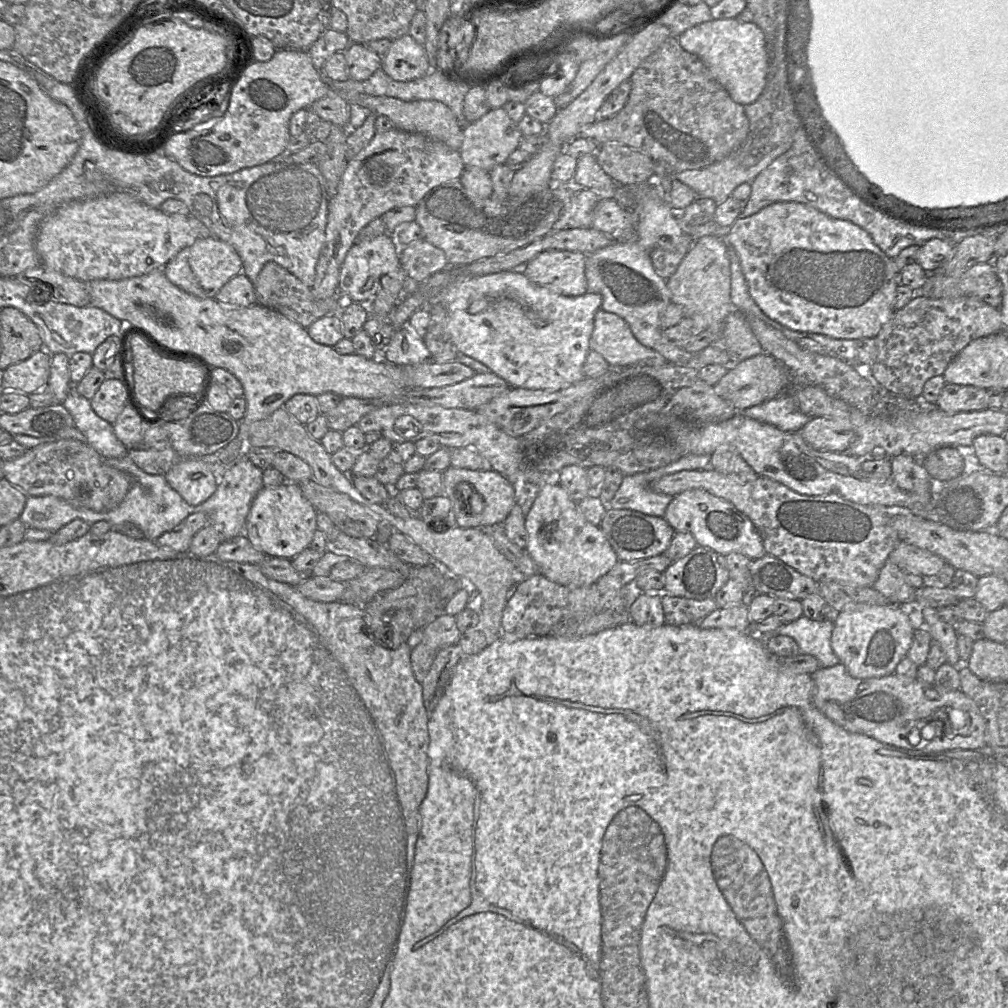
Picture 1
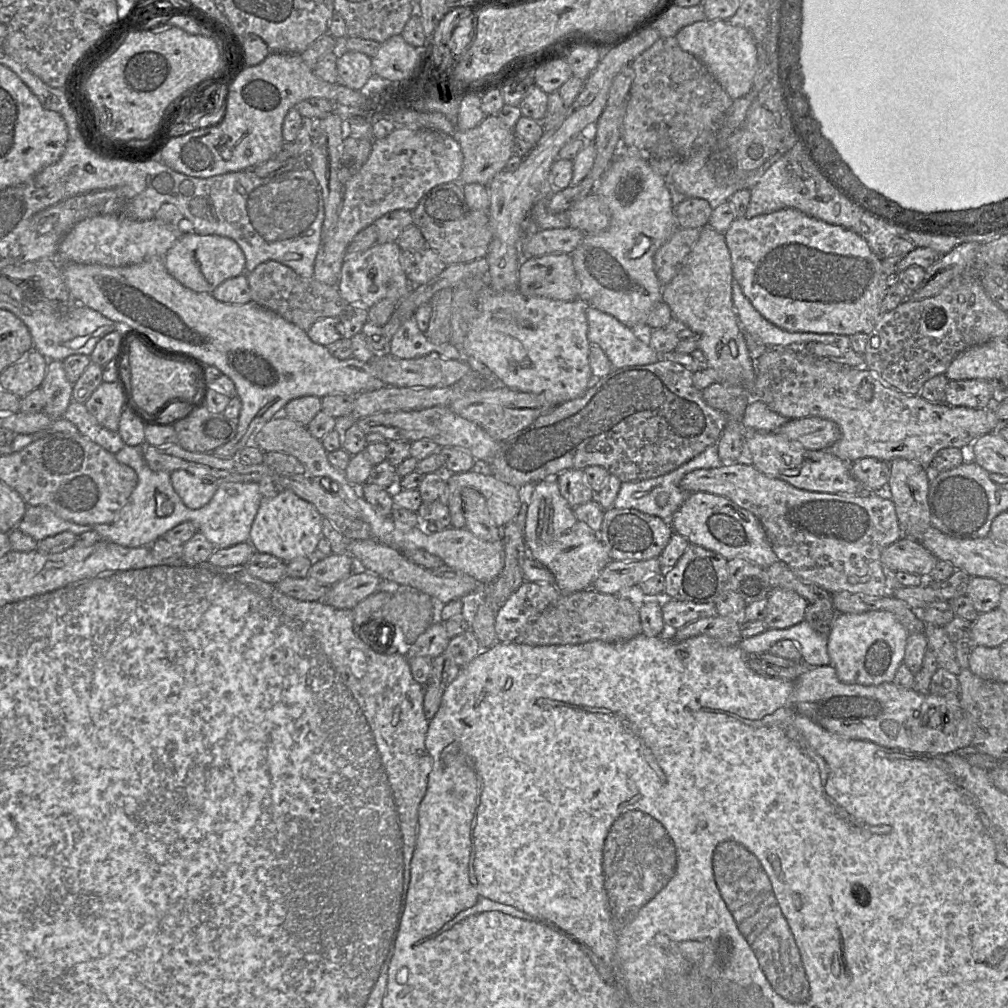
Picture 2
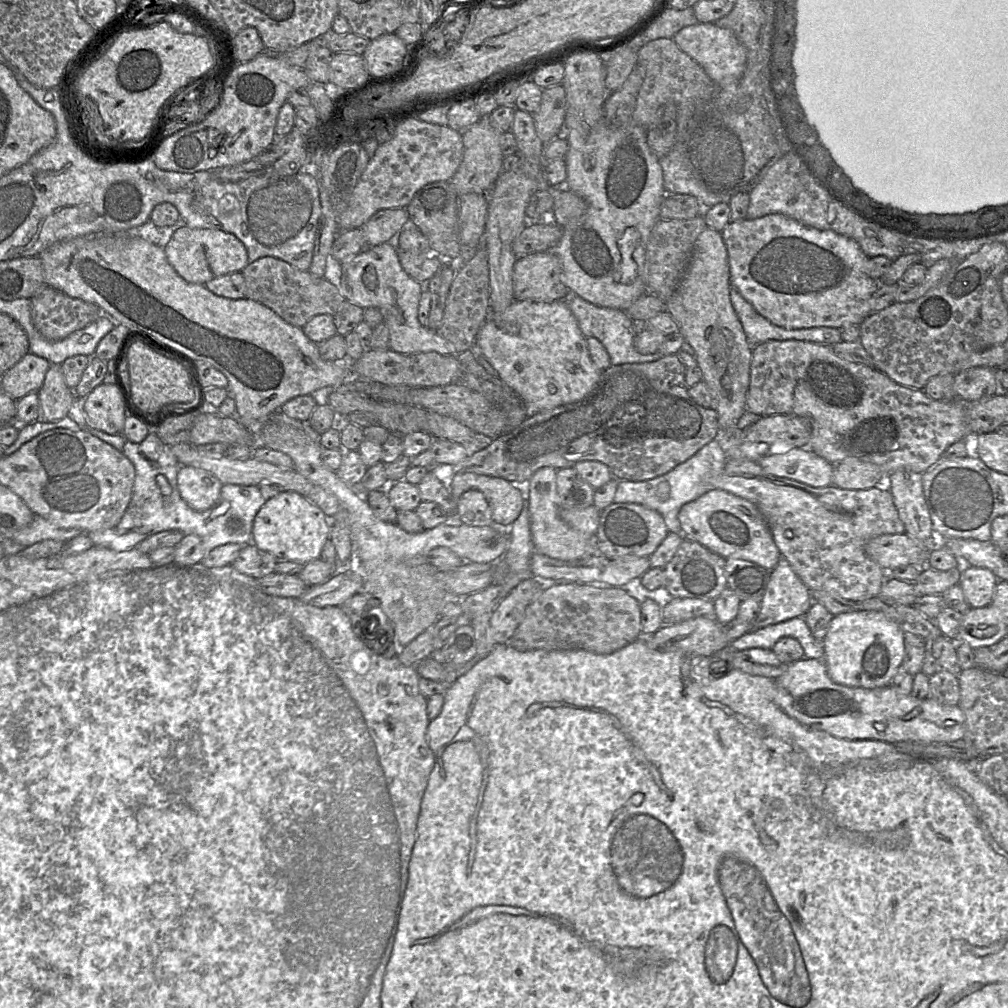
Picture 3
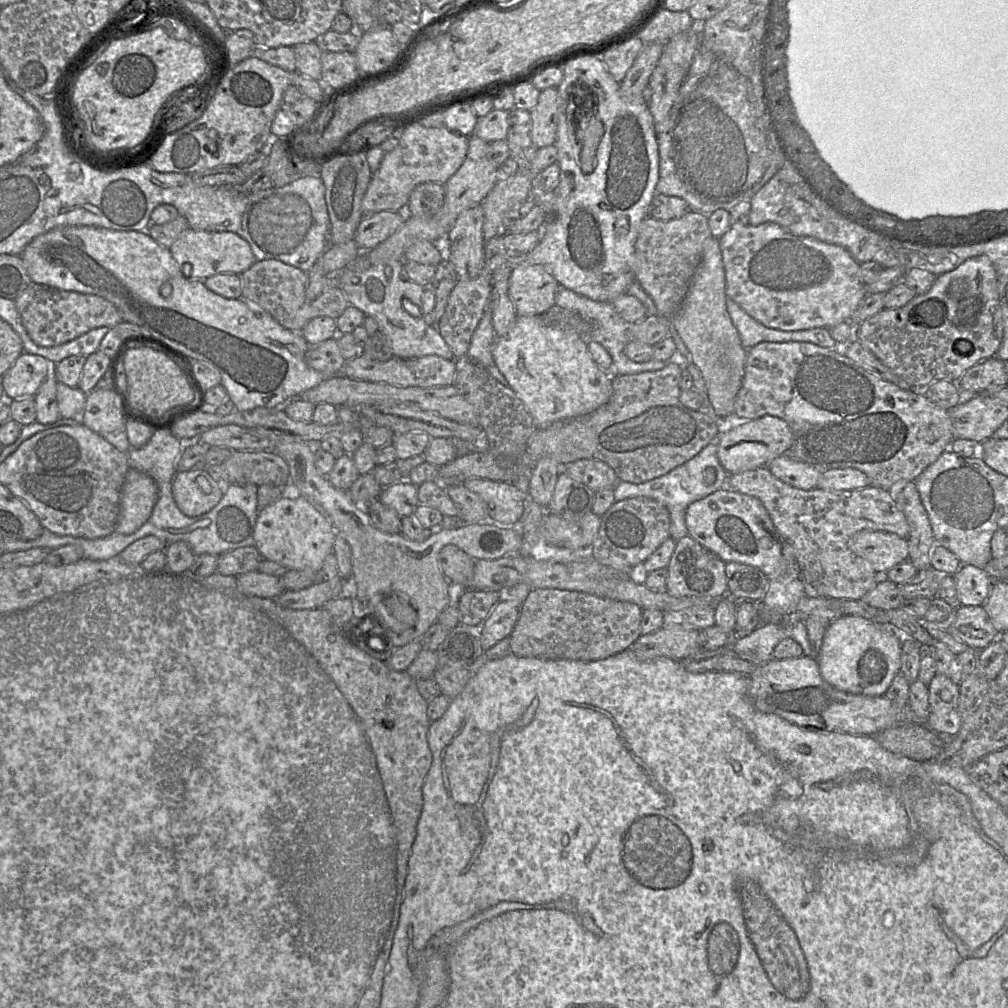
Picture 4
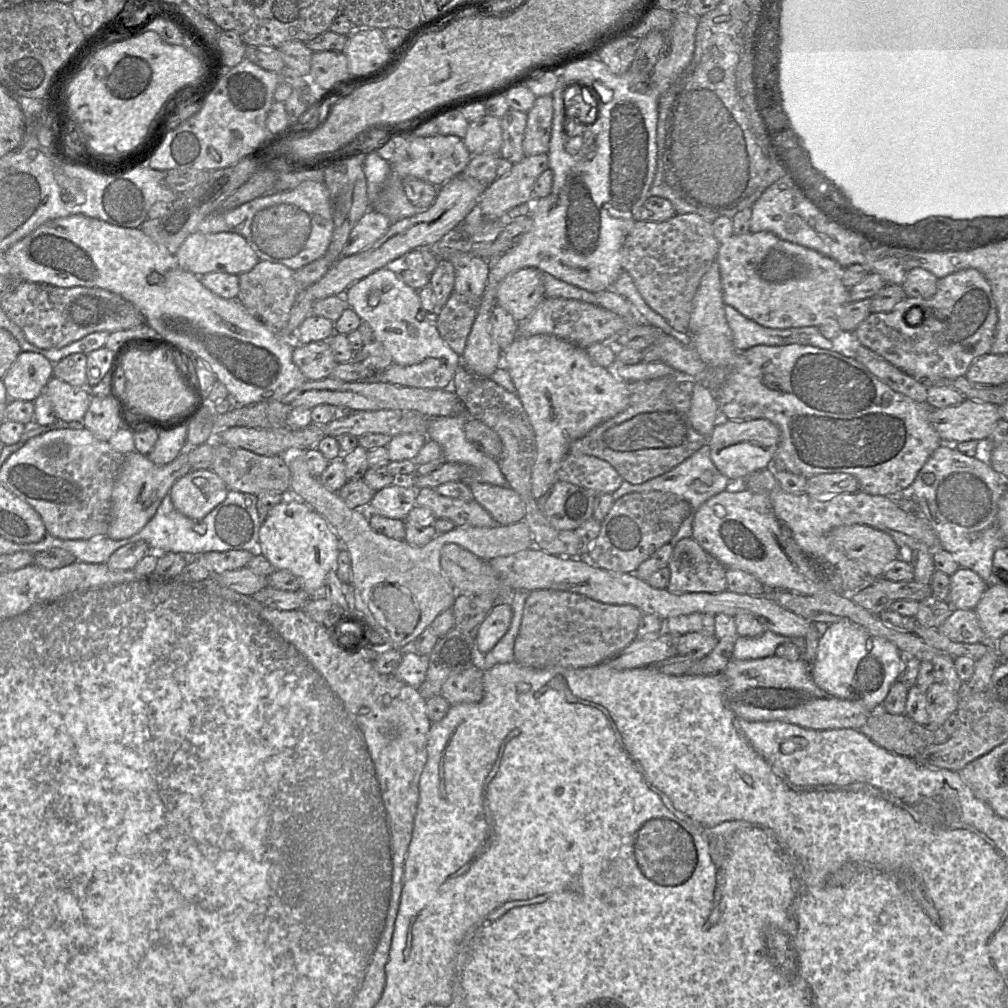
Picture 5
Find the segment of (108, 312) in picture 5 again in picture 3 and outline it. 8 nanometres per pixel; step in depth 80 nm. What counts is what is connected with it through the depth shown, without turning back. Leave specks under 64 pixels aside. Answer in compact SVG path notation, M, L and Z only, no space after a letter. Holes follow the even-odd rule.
M50 286L31 298L32 323L47 340L62 340L102 316L110 317L96 304L72 298Z

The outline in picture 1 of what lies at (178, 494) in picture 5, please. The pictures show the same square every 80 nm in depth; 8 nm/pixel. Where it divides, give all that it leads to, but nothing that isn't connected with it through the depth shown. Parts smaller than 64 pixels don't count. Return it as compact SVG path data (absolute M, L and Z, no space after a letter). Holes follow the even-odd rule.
M200 457L182 458L164 476L170 487L191 506L205 502L218 487L218 472Z

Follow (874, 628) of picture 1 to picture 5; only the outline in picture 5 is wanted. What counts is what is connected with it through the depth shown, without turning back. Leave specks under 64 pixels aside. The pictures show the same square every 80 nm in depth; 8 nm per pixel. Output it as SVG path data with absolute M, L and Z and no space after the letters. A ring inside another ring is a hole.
M840 621L829 624L826 628L822 627L811 675L814 683L830 695L857 701L874 713L882 708L883 701L900 673L900 650L889 640L872 636L850 621Z

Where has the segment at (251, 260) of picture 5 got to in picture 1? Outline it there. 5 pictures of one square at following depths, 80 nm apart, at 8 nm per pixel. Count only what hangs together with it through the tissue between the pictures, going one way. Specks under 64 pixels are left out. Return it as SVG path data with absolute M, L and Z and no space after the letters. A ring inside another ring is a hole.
M210 236L183 248L162 269L169 281L183 291L199 298L215 298L224 284L242 272L242 261L230 244Z

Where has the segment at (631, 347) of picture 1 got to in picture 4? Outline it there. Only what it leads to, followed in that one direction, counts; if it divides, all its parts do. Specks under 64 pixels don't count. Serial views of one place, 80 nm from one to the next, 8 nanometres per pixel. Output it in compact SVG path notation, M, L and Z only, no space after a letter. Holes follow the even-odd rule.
M559 287L555 297L554 308L566 309L569 312L577 312L595 324L595 329L592 332L591 341L600 343L611 355L613 360L613 369L611 371L612 375L630 375L646 371L656 371L662 369L668 362L651 359L646 362L637 363L630 360L626 356L625 348L630 341L630 324L623 320L623 318L617 313L614 306L610 302L594 301L578 293L575 293L572 290Z

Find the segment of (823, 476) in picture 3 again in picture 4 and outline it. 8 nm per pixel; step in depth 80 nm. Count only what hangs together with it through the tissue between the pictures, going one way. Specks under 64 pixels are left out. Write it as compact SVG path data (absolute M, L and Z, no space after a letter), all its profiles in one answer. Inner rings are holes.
M782 454L773 459L767 466L770 472L782 482L801 490L812 490L817 487L822 472L813 465Z

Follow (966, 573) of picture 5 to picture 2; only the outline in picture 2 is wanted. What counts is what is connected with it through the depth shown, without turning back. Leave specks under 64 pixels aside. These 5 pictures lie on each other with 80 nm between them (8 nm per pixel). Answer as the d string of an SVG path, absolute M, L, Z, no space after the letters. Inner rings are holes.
M971 577L967 587L968 596L978 611L986 613L998 608L1003 586L995 579L989 577Z

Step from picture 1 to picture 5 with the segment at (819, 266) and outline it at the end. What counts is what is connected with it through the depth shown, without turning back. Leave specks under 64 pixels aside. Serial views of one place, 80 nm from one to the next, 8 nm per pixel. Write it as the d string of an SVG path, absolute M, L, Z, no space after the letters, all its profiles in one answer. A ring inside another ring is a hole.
M768 231L732 234L720 242L716 262L724 303L766 328L818 327L824 320L835 318L850 303L849 289L843 283L845 268L815 250L782 240Z

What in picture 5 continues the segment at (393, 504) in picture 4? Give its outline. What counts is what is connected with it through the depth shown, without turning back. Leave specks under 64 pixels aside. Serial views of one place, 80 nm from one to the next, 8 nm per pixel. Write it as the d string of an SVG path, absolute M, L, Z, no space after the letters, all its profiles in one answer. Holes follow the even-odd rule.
M401 481L377 491L371 499L367 511L381 516L405 520L409 512L416 505L416 489Z

